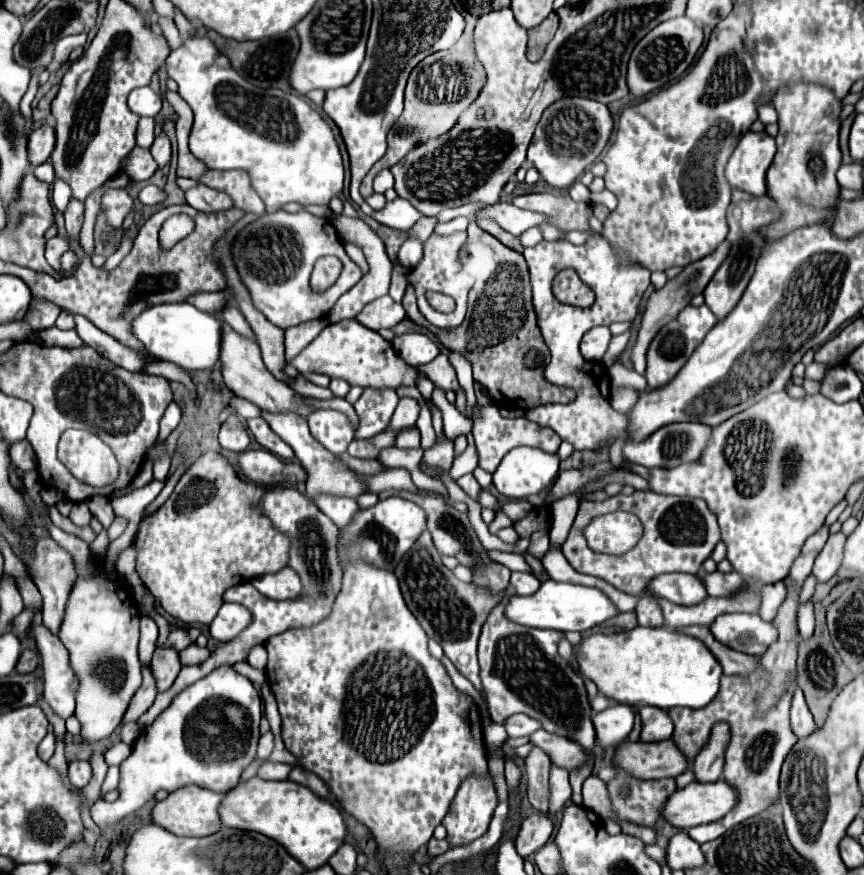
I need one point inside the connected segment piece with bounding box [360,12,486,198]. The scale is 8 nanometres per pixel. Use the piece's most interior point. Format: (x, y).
(440, 88)

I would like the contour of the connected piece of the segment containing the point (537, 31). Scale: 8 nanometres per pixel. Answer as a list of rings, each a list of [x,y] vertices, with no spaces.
[[[546,18],[538,28],[528,30],[528,60],[538,62],[550,40],[552,40],[552,34],[548,34],[548,18]]]

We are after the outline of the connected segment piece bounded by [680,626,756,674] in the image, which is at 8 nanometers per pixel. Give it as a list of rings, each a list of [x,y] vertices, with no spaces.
[[[686,626],[682,628],[680,632],[684,634],[690,634],[694,638],[698,638],[716,658],[718,662],[722,664],[722,670],[726,674],[748,674],[756,668],[756,658],[754,656],[748,656],[748,654],[742,654],[742,652],[736,652],[724,644],[720,644],[706,626]]]

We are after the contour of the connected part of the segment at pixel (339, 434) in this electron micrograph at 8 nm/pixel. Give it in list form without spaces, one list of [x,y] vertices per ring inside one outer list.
[[[326,409],[317,410],[307,419],[310,433],[316,440],[322,440],[322,446],[332,454],[346,452],[352,442],[352,428],[346,416],[340,411]]]

